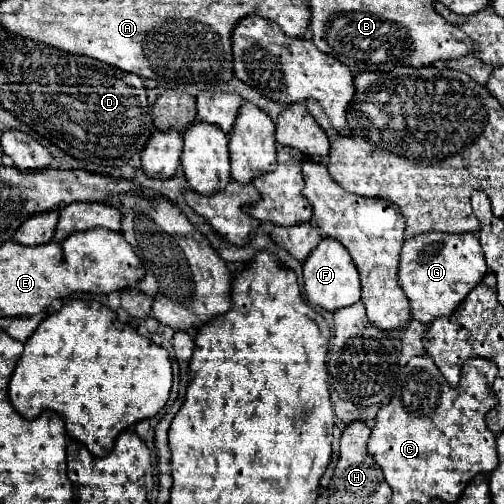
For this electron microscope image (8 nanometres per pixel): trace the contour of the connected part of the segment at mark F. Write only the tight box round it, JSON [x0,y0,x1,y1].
[304,238,360,312]

